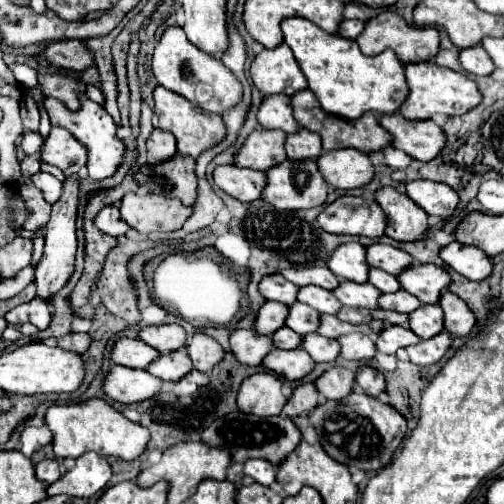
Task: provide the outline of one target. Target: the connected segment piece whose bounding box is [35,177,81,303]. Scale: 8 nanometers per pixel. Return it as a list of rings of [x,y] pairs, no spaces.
[[[69,177],[63,183],[63,195],[53,205],[49,225],[45,229],[45,255],[41,263],[35,267],[35,285],[37,285],[37,297],[51,303],[53,295],[63,289],[63,285],[69,281],[73,263],[75,263],[75,251],[77,251],[77,235],[75,235],[75,221],[77,221],[77,207],[79,207],[79,179]]]

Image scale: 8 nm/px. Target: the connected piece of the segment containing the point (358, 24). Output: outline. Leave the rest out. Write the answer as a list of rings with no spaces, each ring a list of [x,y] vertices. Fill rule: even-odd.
[[[345,19],[341,25],[339,25],[339,35],[345,37],[345,39],[357,39],[363,31],[365,23],[363,21],[357,21],[357,19]]]

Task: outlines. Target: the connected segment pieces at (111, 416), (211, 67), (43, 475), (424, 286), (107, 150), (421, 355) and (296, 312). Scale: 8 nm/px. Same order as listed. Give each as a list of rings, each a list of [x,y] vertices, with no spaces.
[[[89,399],[75,405],[53,405],[47,411],[47,427],[53,431],[53,451],[59,455],[83,455],[95,451],[105,457],[113,455],[123,461],[133,461],[149,443],[149,429],[131,423],[103,399]]]
[[[169,27],[159,45],[153,53],[153,75],[159,81],[161,87],[183,95],[193,105],[201,107],[203,111],[211,111],[215,115],[223,115],[225,111],[233,109],[243,99],[243,87],[235,79],[235,75],[221,63],[221,59],[211,57],[203,51],[199,51],[189,39],[185,37],[185,31],[181,27]]]
[[[43,459],[41,463],[37,463],[35,467],[37,479],[45,481],[45,483],[55,483],[61,477],[61,467],[57,459]]]
[[[411,265],[407,271],[399,275],[399,283],[405,291],[415,295],[421,303],[433,305],[439,301],[441,293],[445,293],[451,285],[451,277],[445,269],[437,265]]]
[[[85,95],[81,97],[81,109],[79,111],[69,111],[63,103],[59,103],[57,99],[45,99],[45,109],[51,117],[51,125],[59,125],[63,129],[67,129],[75,139],[79,139],[87,149],[89,149],[89,161],[87,161],[87,173],[89,179],[93,181],[101,181],[105,177],[115,175],[115,171],[119,169],[119,165],[123,163],[123,155],[125,155],[125,143],[121,139],[117,139],[117,125],[111,119],[111,115],[107,111],[103,111],[101,105],[89,101]]]
[[[443,331],[431,339],[421,341],[419,345],[409,347],[407,353],[415,365],[433,365],[447,353],[449,347],[451,347],[451,337]]]
[[[295,303],[289,307],[289,317],[287,317],[287,327],[293,329],[299,335],[309,335],[309,333],[317,333],[321,319],[319,313],[313,311],[313,307],[303,305],[303,303]]]

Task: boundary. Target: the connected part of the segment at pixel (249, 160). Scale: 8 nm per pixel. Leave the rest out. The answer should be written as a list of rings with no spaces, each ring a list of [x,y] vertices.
[[[269,129],[253,131],[245,141],[245,145],[241,147],[241,151],[235,155],[235,165],[267,171],[269,167],[283,163],[287,159],[285,139],[287,135],[283,131],[269,131]]]

